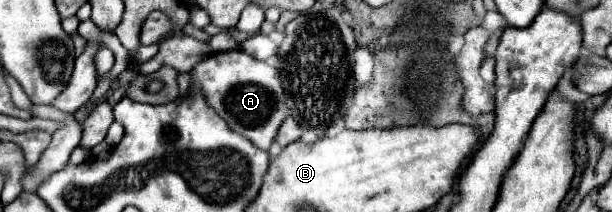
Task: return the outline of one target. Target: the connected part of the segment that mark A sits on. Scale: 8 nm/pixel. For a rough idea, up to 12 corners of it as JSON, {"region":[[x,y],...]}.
{"region":[[243,50],[193,70],[231,130],[269,150],[287,118],[275,66]]}

